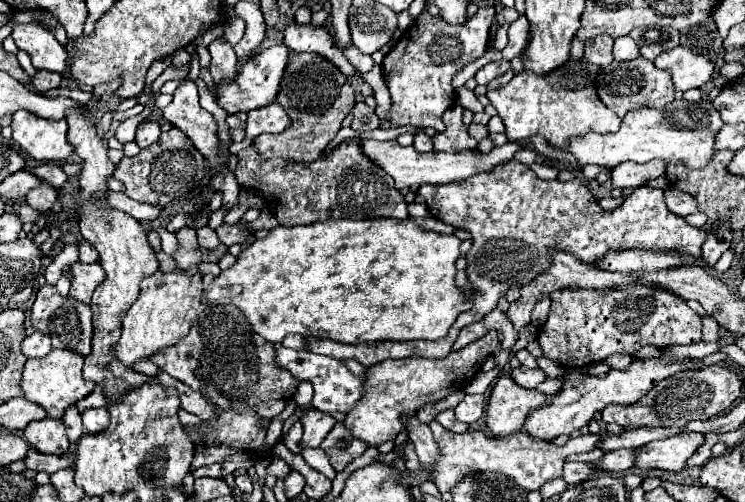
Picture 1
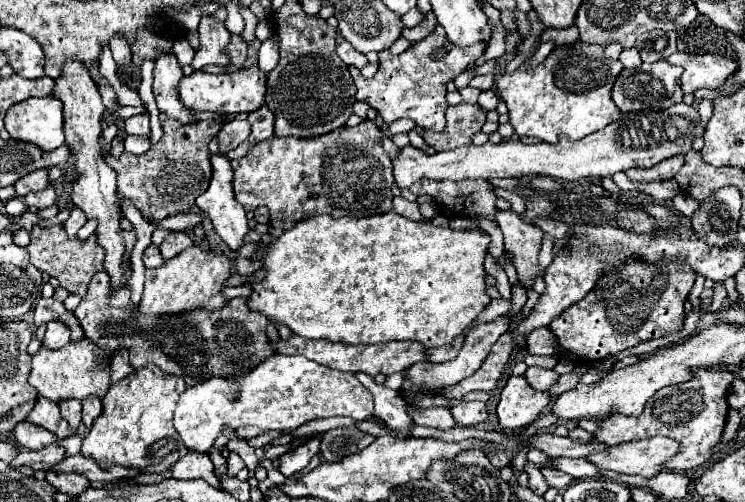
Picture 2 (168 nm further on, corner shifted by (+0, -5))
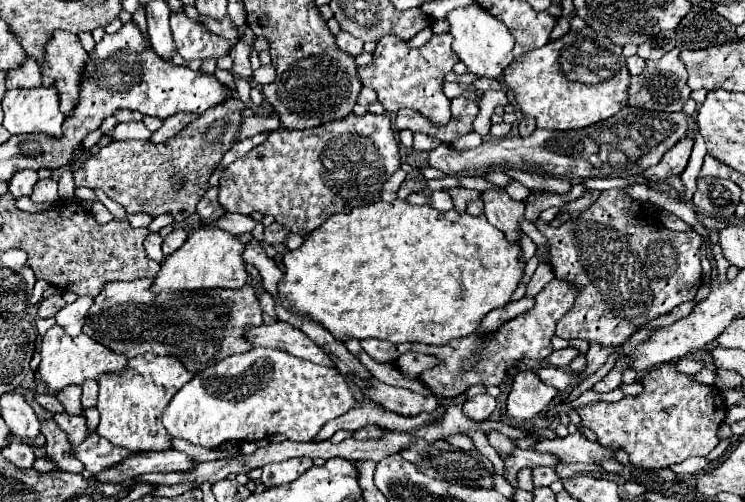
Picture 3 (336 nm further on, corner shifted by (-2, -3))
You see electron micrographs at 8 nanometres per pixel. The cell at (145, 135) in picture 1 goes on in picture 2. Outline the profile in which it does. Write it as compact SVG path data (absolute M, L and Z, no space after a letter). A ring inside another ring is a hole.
M146 113L134 115L130 119L124 119L124 129L128 135L138 135L138 137L148 137L150 135L150 119Z

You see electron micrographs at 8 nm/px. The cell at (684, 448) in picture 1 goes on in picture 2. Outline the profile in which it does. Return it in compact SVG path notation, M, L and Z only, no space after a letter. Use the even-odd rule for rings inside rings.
M650 437L612 445L602 453L592 453L588 461L598 465L600 469L612 469L616 473L642 475L652 479L664 469L668 459L678 455L678 451L678 441L668 437Z

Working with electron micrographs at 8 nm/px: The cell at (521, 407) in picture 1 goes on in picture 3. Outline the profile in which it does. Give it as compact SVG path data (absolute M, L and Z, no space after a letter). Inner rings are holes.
M522 371L514 377L512 391L508 395L508 415L528 421L540 415L546 405L556 397L556 389L540 381L534 371Z

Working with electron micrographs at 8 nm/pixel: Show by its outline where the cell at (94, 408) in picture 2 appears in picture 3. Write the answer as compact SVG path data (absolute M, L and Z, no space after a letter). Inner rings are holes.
M84 381L82 389L84 389L84 393L82 393L82 407L84 409L94 407L96 399L98 399L98 381Z

